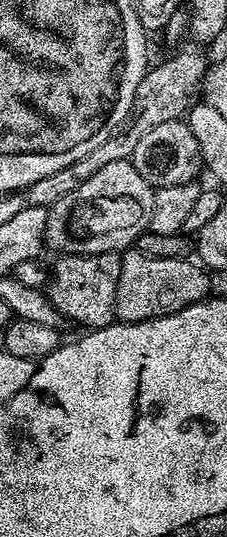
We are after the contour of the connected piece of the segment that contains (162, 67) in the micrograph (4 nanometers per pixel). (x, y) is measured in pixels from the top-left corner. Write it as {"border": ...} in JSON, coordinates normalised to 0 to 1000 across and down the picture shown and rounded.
{"border":[[[833,84],[806,95],[771,99],[753,110],[696,117],[656,127],[639,143],[599,158],[590,192],[573,209],[511,233],[511,240],[476,255],[476,263],[423,270],[392,285],[370,285],[352,300],[317,300],[317,307],[282,307],[282,315],[247,315],[247,322],[211,322],[211,330],[176,330],[110,358],[106,371],[128,384],[220,387],[264,367],[317,359],[317,352],[370,345],[388,330],[414,328],[458,307],[493,307],[493,300],[546,300],[586,291],[599,270],[661,242],[687,240],[687,233],[722,233],[722,225],[775,225],[824,212],[846,186],[859,182],[855,168],[890,162],[890,147],[907,140],[916,108],[885,86]]]}

